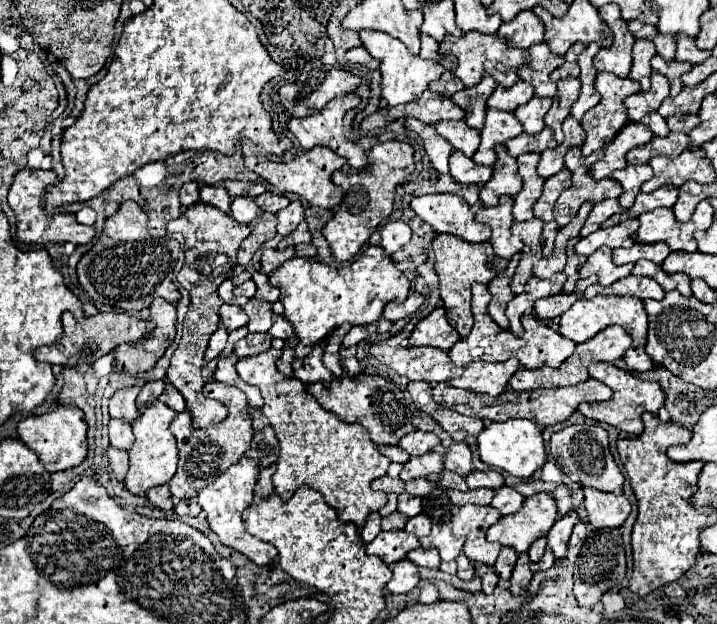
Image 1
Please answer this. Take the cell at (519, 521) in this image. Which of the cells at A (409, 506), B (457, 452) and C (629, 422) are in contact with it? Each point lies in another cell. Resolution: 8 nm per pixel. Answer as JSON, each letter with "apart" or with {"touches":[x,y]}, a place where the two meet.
{"A":"apart","B":"apart","C":"apart"}

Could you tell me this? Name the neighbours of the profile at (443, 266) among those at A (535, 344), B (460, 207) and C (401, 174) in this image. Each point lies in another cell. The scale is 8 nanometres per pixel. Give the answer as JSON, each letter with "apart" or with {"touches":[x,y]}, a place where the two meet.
{"A":{"touches":[470,306]},"B":{"touches":[463,238]},"C":"apart"}

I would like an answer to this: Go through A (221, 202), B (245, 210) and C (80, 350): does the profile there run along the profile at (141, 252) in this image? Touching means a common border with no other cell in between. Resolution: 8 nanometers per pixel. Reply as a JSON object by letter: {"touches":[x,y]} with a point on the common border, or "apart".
{"A":"apart","B":"apart","C":{"touches":[125,312]}}

